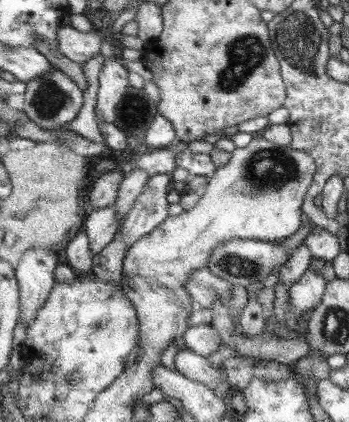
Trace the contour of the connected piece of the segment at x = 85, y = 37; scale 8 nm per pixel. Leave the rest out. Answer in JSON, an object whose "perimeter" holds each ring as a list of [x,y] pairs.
{"perimeter":[[[64,24],[57,31],[58,49],[70,61],[86,64],[94,55],[100,53],[103,42],[95,32],[80,32],[69,24]]]}

